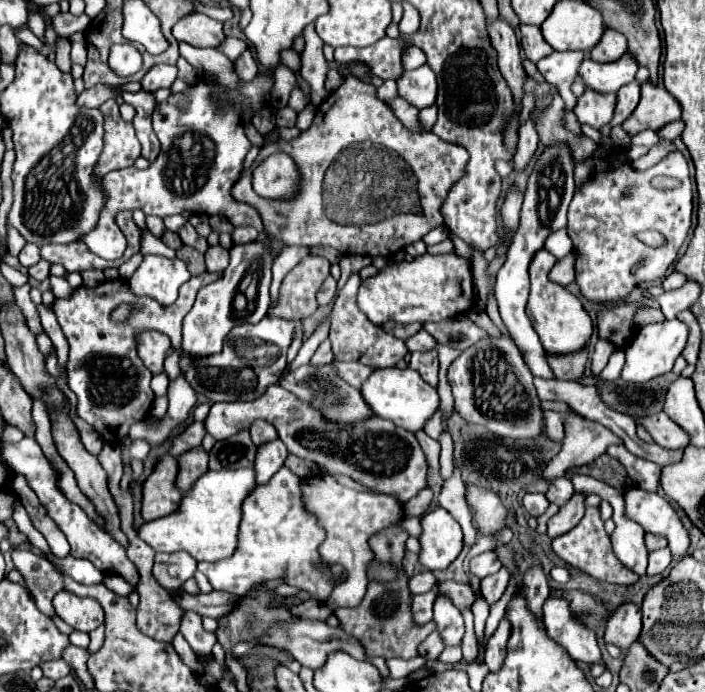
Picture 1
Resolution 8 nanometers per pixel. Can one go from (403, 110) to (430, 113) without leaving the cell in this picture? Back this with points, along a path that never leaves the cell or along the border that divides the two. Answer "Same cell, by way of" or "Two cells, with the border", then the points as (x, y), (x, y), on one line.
Two cells, with the border (420, 110), (418, 118), (422, 128), (424, 129), (424, 132)

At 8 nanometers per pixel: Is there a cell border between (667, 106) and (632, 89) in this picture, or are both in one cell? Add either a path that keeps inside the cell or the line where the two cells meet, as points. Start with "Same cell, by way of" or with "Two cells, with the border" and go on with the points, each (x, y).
Two cells, with the border (620, 127), (633, 114), (633, 111), (635, 111), (637, 105), (639, 104), (640, 84)

